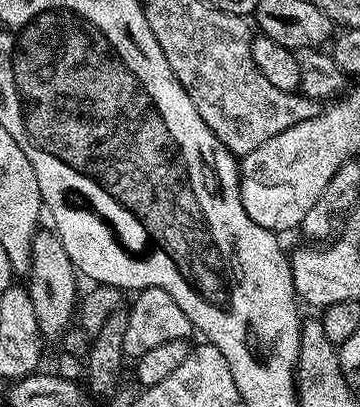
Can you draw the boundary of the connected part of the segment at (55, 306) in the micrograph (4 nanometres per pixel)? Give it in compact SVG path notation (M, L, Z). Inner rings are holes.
M39 230L34 236L34 254L30 256L28 272L28 290L32 309L36 313L38 328L42 330L43 340L61 340L62 335L69 331L79 310L80 291L78 282L80 276L74 269L72 257L68 257L68 249L60 241L60 237L53 230Z

